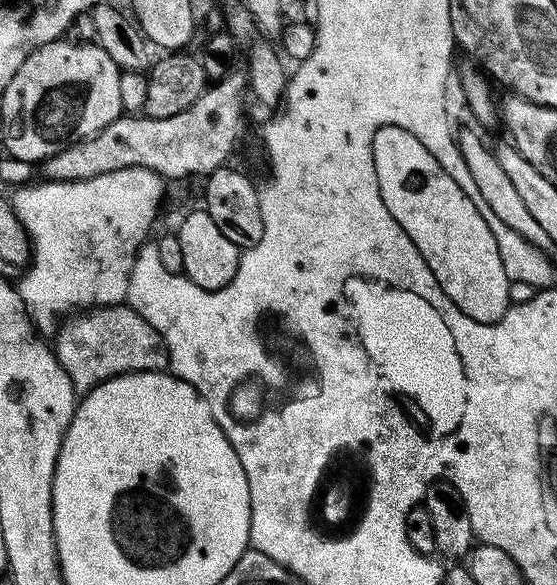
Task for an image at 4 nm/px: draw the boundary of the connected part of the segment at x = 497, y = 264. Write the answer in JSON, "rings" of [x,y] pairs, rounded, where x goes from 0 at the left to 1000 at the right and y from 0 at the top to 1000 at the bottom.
{"rings":[[[718,214],[682,217],[668,238],[668,279],[675,285],[675,313],[682,320],[682,340],[689,340],[689,354],[704,366],[704,374],[722,390],[722,398],[740,409],[743,426],[754,429],[761,450],[783,470],[783,484],[819,518],[840,545],[855,545],[871,556],[890,552],[916,526],[914,470],[905,463],[905,450],[898,443],[898,422],[890,422],[890,409],[883,395],[876,395],[876,381],[869,381],[869,368],[855,361],[847,340],[833,333],[829,316],[820,316],[790,285],[786,268],[774,250],[758,241],[749,227],[736,227]]]}

